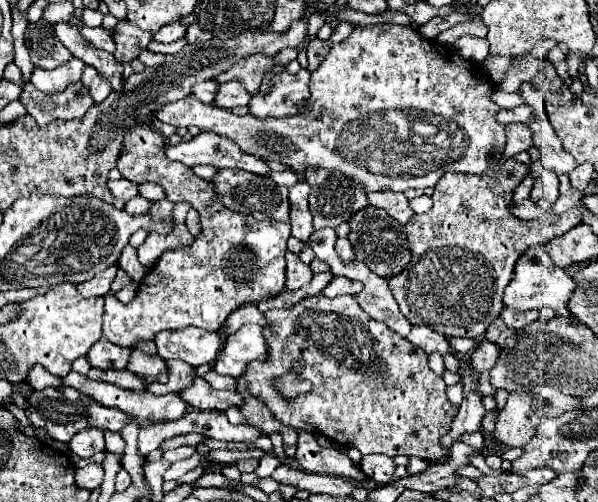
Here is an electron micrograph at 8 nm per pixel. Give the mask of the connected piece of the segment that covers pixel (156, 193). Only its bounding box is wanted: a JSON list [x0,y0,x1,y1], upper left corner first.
[139,184,163,202]

